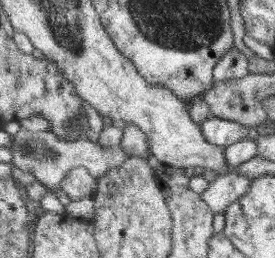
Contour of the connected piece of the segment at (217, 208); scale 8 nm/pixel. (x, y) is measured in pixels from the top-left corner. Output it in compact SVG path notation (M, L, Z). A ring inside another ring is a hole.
M234 172L218 175L209 182L207 191L202 193L202 199L214 213L226 213L227 208L235 203L253 185L253 179Z

